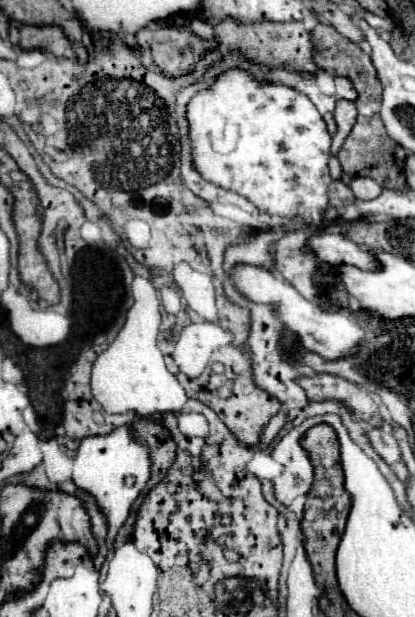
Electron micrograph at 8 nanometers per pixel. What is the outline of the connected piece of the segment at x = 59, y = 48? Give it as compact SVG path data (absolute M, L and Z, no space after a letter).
M56 25L48 27L30 27L20 29L20 47L22 49L44 49L62 59L76 59L72 43L66 39L64 31Z

